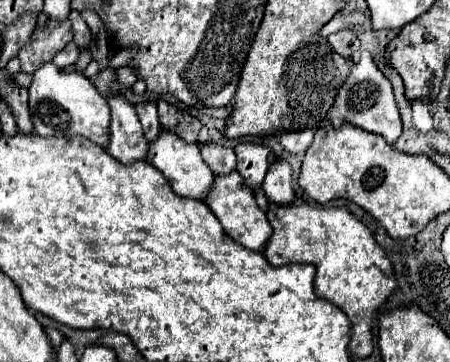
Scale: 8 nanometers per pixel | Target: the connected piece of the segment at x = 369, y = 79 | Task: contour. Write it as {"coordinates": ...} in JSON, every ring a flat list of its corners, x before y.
{"coordinates":[[362,51,360,61,352,67,346,83,342,85,342,89,338,91,338,97,332,105,332,109,328,111,330,121,334,123,334,127,338,127,340,123,348,121,360,129,378,133,386,139,388,145,392,145,402,131,402,121,396,109,396,101,392,95,392,85,390,81,384,77,384,73,374,65,372,55,368,51]]}

